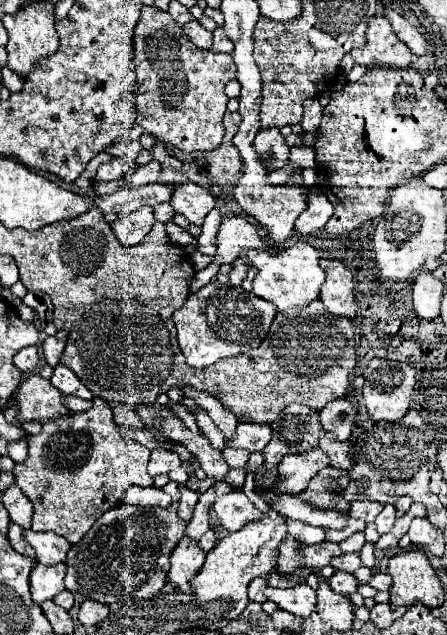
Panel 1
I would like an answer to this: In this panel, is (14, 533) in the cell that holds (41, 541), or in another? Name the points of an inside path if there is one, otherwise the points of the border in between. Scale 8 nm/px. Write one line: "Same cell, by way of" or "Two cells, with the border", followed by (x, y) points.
Two cells, with the border (23, 529), (24, 538), (28, 541), (28, 544), (30, 544), (30, 546), (32, 546), (32, 548), (35, 550), (35, 557)

